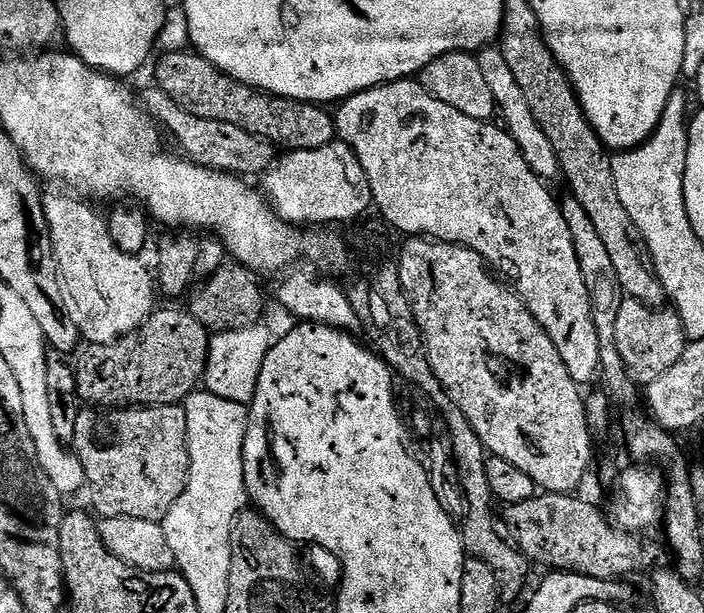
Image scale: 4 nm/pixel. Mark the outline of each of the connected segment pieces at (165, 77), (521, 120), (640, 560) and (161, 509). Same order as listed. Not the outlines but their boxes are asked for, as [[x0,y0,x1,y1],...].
[[155,50,337,152],[475,46,561,182],[502,492,666,580],[74,404,190,521]]

